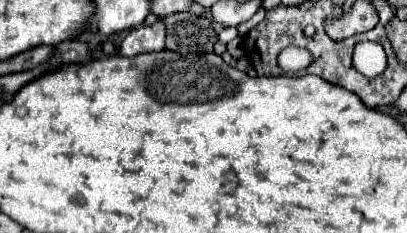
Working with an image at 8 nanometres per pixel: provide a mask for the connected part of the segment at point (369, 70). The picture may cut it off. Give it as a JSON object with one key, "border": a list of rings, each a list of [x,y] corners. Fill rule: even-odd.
{"border":[[[361,41],[361,43],[355,45],[353,65],[355,65],[355,69],[359,73],[373,79],[373,77],[383,73],[385,65],[387,65],[387,55],[385,55],[385,51],[383,51],[383,47],[379,43]]]}

